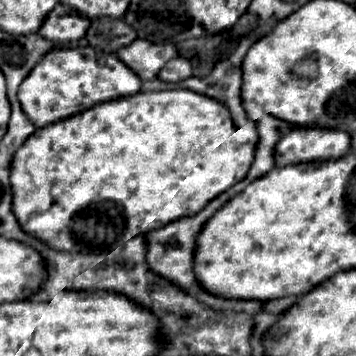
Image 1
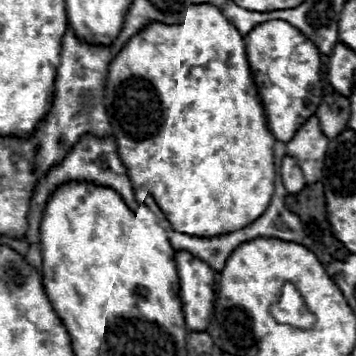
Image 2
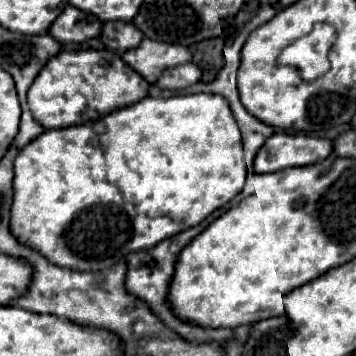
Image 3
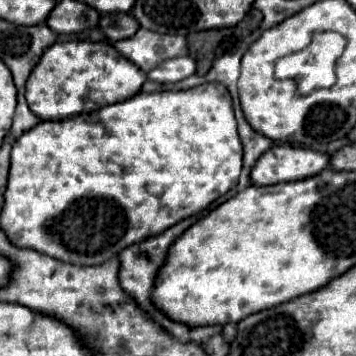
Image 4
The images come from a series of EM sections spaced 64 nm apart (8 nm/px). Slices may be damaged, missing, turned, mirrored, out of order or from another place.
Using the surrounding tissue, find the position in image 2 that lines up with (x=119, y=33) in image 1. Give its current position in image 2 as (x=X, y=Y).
(x=334, y=123)

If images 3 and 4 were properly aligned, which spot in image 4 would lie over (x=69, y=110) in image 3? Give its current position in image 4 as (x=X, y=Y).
(x=66, y=101)

